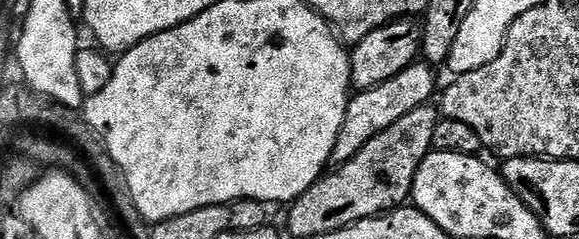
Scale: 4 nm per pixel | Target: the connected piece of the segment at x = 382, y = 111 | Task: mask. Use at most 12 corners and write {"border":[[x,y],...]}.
{"border":[[430,65],[358,91],[335,141],[348,162],[389,124],[428,105]]}

